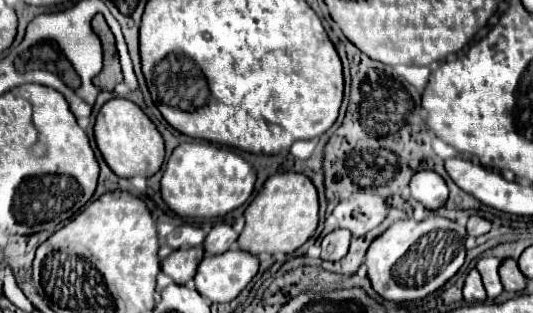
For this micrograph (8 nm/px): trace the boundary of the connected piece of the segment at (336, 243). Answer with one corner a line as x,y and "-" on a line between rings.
336,229
336,231
328,233
322,239
322,259
326,259
326,261
342,259
348,253
348,245
350,245
350,231

